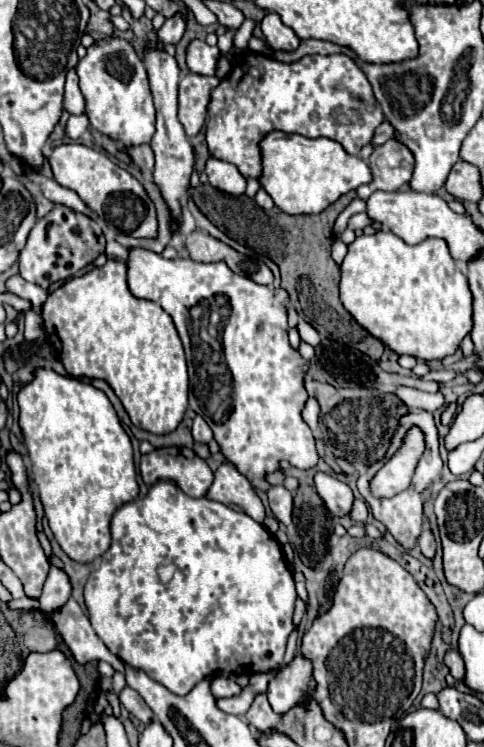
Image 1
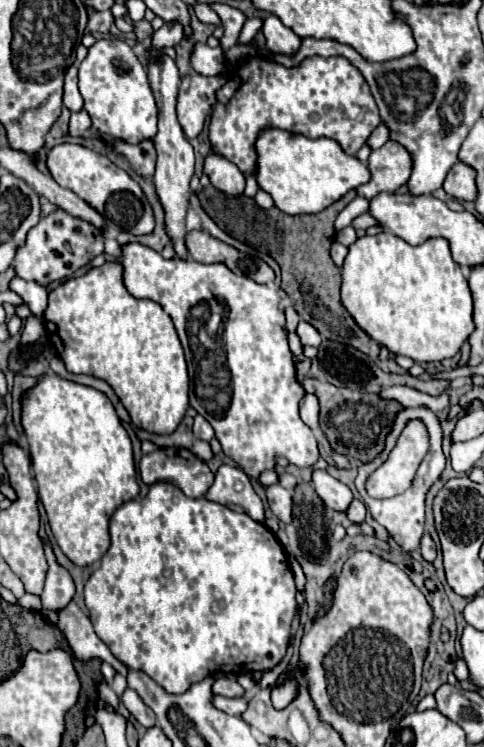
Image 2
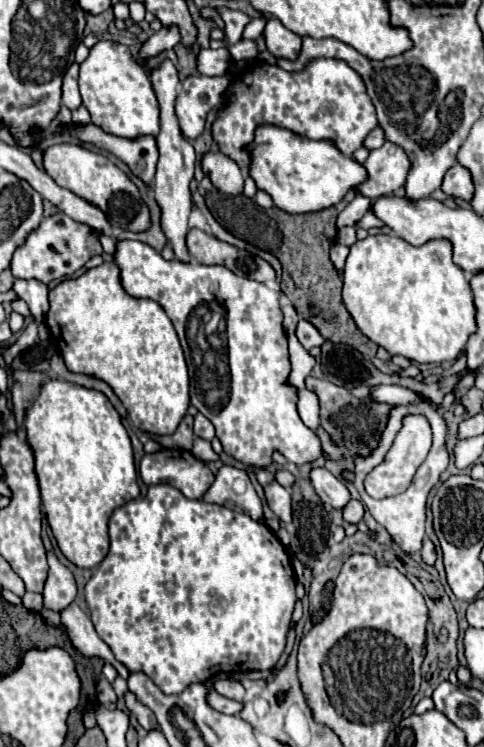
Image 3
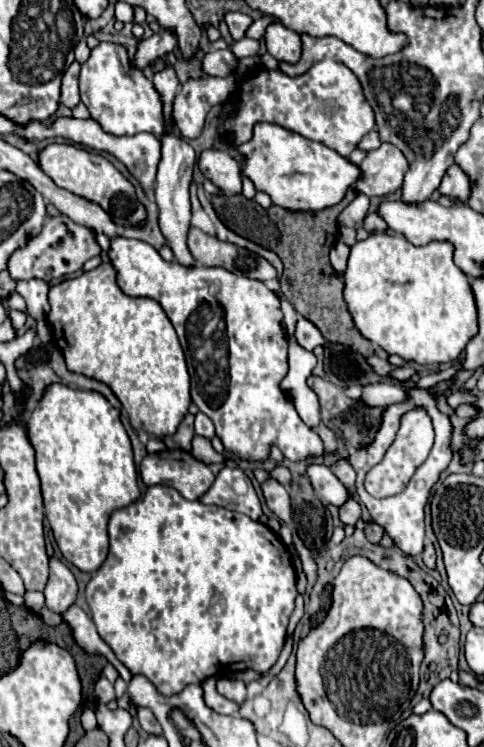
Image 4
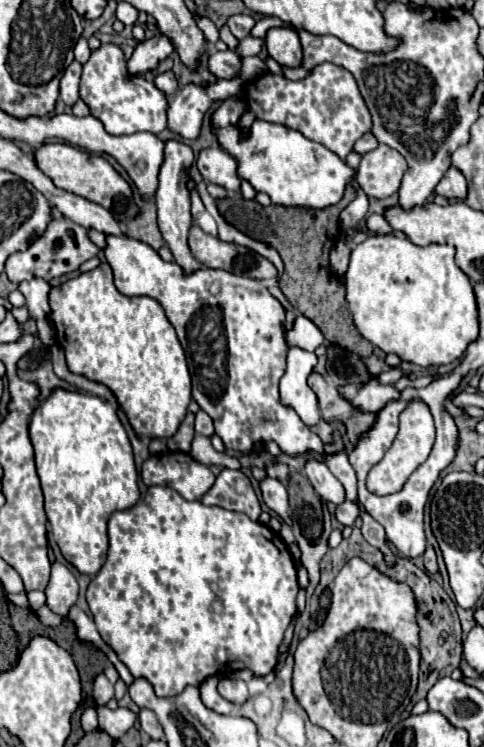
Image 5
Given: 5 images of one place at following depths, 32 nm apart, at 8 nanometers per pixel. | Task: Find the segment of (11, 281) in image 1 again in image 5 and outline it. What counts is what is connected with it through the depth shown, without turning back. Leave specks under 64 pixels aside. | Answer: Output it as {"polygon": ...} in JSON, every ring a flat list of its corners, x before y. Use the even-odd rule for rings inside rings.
{"polygon":[[34,278,30,282,20,282,18,290,24,294,26,304,28,304,28,312,30,318,38,320,38,318,46,318,50,314,50,304,48,304,48,292,50,292,50,284,46,280]]}

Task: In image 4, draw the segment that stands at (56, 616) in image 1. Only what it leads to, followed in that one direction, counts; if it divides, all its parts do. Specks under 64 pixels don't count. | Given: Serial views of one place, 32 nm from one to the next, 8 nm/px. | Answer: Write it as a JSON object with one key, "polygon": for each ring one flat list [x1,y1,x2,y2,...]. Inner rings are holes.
{"polygon":[[72,604,72,608,68,608,68,612,62,614,62,618,64,618,64,622,72,628,74,642,76,642,82,650,86,650,86,654,104,656,104,658,116,668,119,676,123,680,128,682,128,680,132,678,132,674,128,668,126,668,122,662,116,660,116,656,114,656,114,652,110,650,110,646,98,636,94,622,86,616,84,610,80,610,76,604]]}

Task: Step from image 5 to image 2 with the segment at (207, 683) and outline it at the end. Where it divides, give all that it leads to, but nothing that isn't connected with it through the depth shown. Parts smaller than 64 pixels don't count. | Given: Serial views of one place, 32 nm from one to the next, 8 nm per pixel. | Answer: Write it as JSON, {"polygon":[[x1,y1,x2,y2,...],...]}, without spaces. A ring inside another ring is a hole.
{"polygon":[[214,696,214,706,226,714,234,714,240,716,246,708,248,708,248,698,240,696,240,698,224,698,224,696]]}

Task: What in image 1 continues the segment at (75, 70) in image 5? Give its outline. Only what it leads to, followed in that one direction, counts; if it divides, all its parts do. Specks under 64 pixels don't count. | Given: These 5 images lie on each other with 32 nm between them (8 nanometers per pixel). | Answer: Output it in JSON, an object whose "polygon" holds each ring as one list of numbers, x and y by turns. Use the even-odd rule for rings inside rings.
{"polygon":[[74,70,68,72,66,78,66,94,64,94,64,110,70,114,84,114,84,96,78,88,78,76]]}

